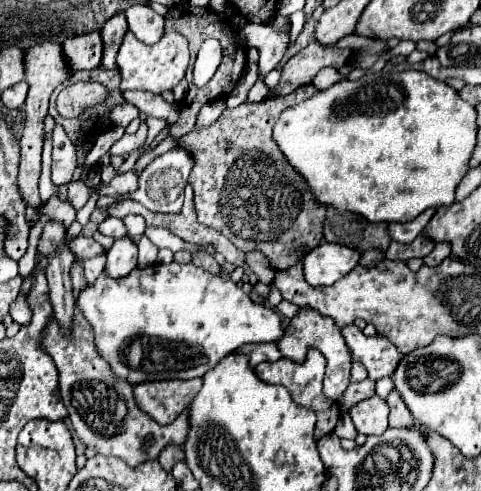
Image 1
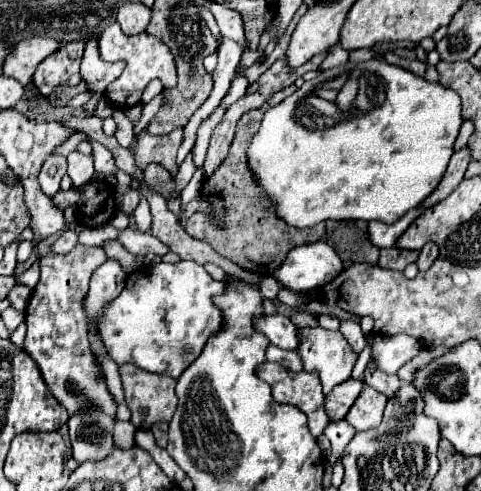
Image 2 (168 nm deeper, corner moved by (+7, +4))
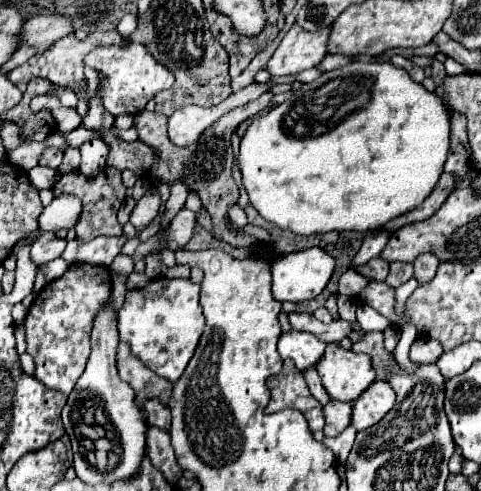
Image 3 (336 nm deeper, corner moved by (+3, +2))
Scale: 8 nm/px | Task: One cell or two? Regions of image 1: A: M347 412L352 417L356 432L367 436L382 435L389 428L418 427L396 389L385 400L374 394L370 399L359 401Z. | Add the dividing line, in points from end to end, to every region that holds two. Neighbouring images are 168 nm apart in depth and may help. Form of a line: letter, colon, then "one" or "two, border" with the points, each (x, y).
A: two, border (385, 399), (388, 406), (387, 419), (389, 427)

